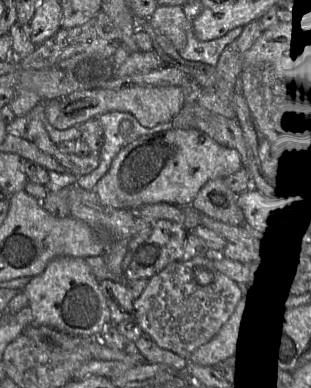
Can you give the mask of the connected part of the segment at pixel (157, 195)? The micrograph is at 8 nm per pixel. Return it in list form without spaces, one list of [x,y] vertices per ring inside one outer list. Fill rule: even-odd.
[[[171,128],[141,136],[123,147],[95,188],[100,201],[113,208],[137,211],[143,205],[161,202],[189,206],[207,181],[226,178],[242,167],[237,149],[219,144],[196,128]]]

